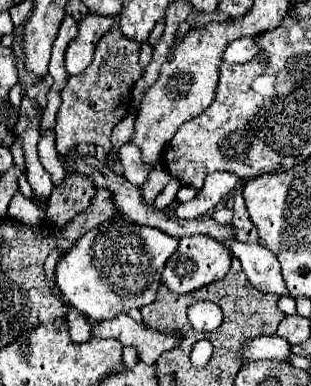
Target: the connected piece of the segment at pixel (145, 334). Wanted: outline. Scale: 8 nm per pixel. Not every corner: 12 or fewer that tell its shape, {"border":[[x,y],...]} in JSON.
{"border":[[128,315],[100,321],[94,337],[136,347],[140,361],[156,363],[184,339],[152,331]]}

